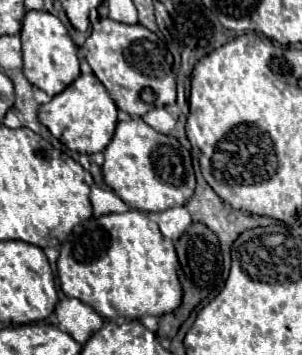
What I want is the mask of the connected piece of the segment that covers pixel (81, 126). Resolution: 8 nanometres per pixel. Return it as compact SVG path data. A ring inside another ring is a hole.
M79 75L65 91L55 95L49 103L39 107L39 121L57 137L65 147L75 153L97 153L107 147L117 125L117 107L95 75Z

